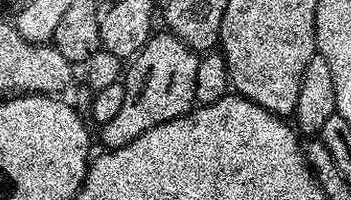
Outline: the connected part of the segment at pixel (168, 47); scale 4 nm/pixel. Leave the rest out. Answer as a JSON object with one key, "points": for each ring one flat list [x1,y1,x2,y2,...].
{"points":[[168,30,150,36,143,50,128,65,129,73,123,77,123,106,111,122,100,125,101,140,106,149,127,146,139,134,147,134,151,126,171,122,187,114,195,106,196,70,199,69,198,53,193,52,180,38]]}

